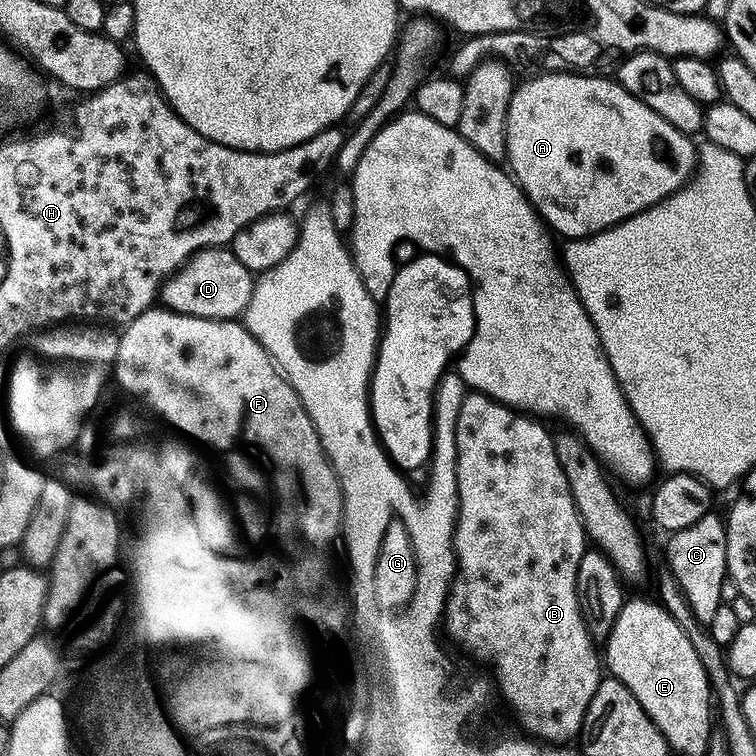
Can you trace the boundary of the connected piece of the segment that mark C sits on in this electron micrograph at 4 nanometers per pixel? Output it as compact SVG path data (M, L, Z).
M713 512L688 530L673 533L668 544L669 569L690 600L695 617L706 626L712 625L718 610L724 606L724 586L729 579L727 523L718 516Z

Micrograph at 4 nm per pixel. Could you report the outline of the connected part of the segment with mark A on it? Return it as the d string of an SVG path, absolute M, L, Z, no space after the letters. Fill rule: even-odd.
M549 71L547 74L541 75L526 81L525 84L523 81L512 95L510 114L508 115L508 159L506 164L516 183L524 189L537 212L543 216L545 224L557 237L565 236L565 241L571 242L602 234L630 218L658 206L666 198L670 198L678 190L685 188L688 181L695 176L698 163L697 141L693 137L682 134L682 130L670 126L670 122L666 122L666 118L654 114L654 110L650 110L650 106L638 102L638 98L634 98L634 94L627 92L615 79L603 80L600 76L594 76L598 74L577 74L575 71Z

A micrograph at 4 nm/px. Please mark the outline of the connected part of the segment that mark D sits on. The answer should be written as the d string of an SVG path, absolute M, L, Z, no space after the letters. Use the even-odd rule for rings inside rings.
M207 248L178 269L160 290L159 299L169 312L207 320L239 321L254 298L257 277L228 248Z

